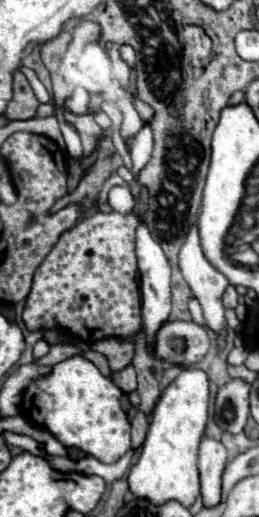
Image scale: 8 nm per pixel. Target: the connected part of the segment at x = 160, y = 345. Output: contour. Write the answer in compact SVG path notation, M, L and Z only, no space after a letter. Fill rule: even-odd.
M166 322L156 336L154 358L170 360L178 366L200 362L210 348L210 336L204 326L194 322Z

